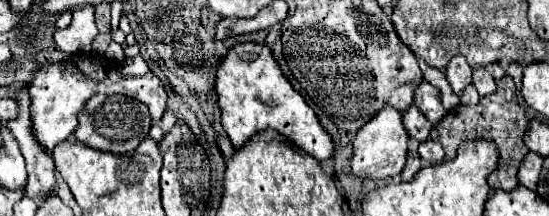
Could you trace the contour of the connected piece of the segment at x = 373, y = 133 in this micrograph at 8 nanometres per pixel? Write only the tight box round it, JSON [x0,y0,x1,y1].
[351,106,409,180]

